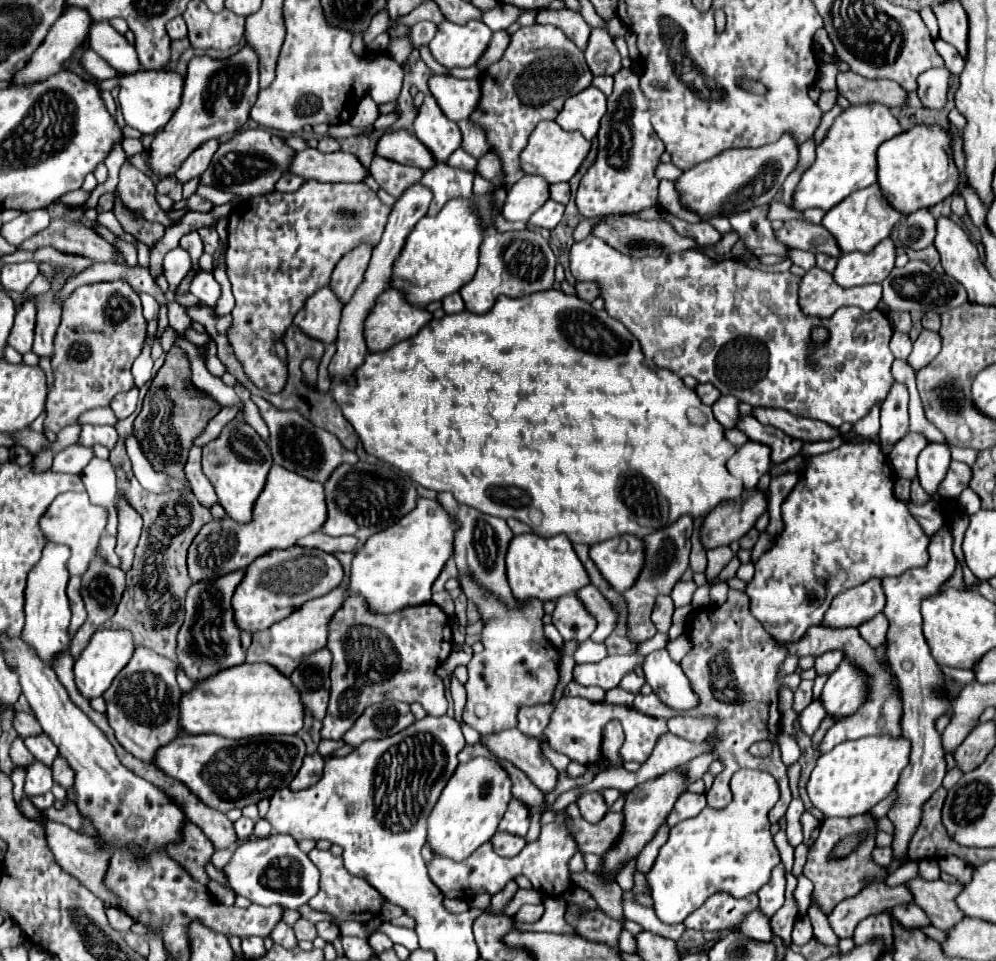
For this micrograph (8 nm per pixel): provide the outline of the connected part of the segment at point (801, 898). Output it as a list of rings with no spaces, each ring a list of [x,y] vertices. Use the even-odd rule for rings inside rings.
[[[803,875],[798,877],[797,880],[798,884],[794,892],[794,898],[798,906],[799,915],[804,916],[811,902],[814,886],[813,883]]]

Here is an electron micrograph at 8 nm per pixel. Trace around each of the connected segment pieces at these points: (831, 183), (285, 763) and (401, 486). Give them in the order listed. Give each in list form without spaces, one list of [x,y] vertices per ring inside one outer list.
[[[875,102],[863,104],[863,106],[855,104],[843,110],[835,118],[823,144],[817,148],[817,160],[801,176],[801,182],[793,196],[795,210],[803,212],[807,208],[821,208],[823,212],[827,212],[835,204],[845,200],[849,194],[875,184],[877,182],[877,148],[885,140],[901,132],[903,130],[897,118],[883,104],[875,104]]]
[[[183,734],[159,748],[155,764],[167,772],[167,776],[191,788],[191,792],[195,792],[195,796],[199,796],[207,806],[227,812],[231,808],[243,808],[251,802],[259,802],[263,796],[275,794],[279,788],[287,788],[299,772],[303,758],[305,742],[299,736],[231,740],[215,734]]]
[[[357,462],[355,466],[351,464],[341,464],[339,468],[335,468],[331,480],[327,480],[325,484],[325,494],[327,494],[327,522],[323,526],[323,532],[327,536],[355,536],[361,544],[367,542],[369,536],[373,536],[375,532],[381,532],[383,528],[389,528],[391,524],[397,524],[407,512],[411,512],[417,504],[417,488],[413,486],[413,482],[403,476],[401,472],[395,472],[389,464],[367,464],[367,462]]]

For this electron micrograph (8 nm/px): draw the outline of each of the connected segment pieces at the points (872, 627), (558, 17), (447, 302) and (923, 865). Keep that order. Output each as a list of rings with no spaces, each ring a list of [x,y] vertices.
[[[877,614],[877,616],[871,618],[869,622],[861,624],[861,626],[859,626],[859,632],[861,632],[861,636],[863,636],[873,648],[883,646],[883,644],[885,644],[885,634],[887,634],[887,622],[885,622],[885,616]]]
[[[539,10],[537,22],[561,28],[581,50],[587,48],[591,28],[589,28],[589,24],[583,20],[583,16],[579,12],[571,12],[571,10],[559,10],[559,12],[555,12],[555,10]]]
[[[453,292],[451,296],[445,296],[443,298],[443,310],[447,312],[447,314],[457,314],[457,312],[461,312],[465,308],[465,304],[463,304],[463,298],[459,296],[459,292]]]
[[[921,860],[919,862],[919,876],[925,880],[939,878],[939,866],[935,860]]]

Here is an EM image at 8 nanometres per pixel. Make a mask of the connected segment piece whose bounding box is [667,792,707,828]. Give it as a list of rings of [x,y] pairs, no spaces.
[[[685,792],[685,796],[681,796],[673,808],[673,812],[667,818],[667,826],[673,828],[675,824],[679,824],[681,820],[689,818],[689,816],[697,816],[703,808],[707,806],[707,798],[703,793]]]

